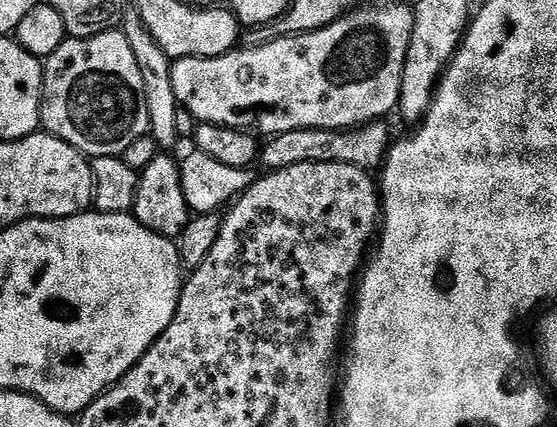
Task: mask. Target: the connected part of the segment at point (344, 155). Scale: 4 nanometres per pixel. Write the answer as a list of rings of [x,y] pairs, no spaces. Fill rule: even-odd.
[[[386,123],[365,124],[362,128],[352,128],[342,132],[317,130],[289,130],[279,136],[273,136],[259,149],[258,163],[264,164],[267,172],[280,172],[289,166],[301,166],[313,162],[341,162],[352,164],[364,170],[378,169],[387,158],[387,150],[393,143],[393,135]]]

